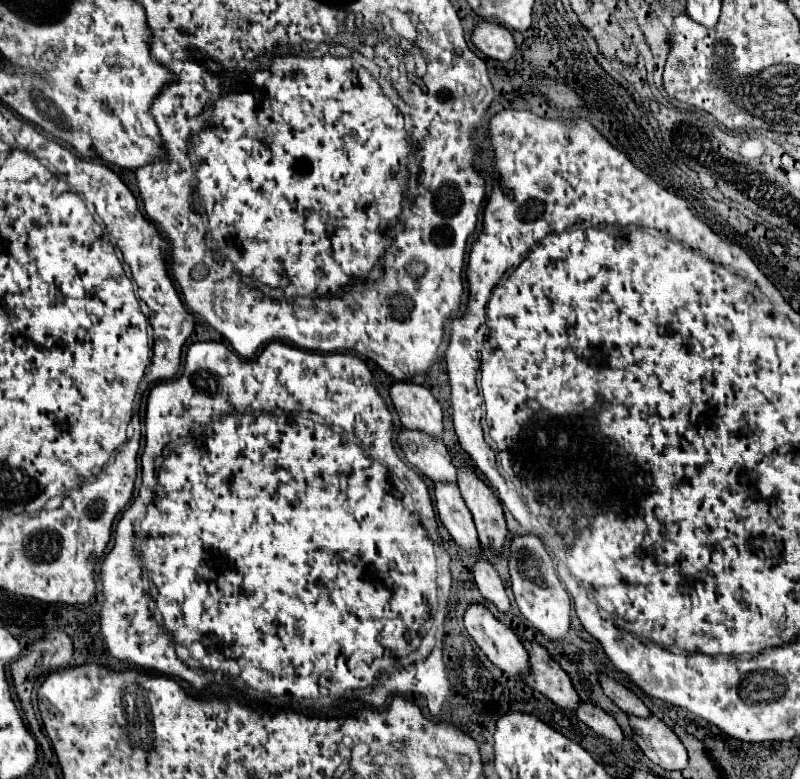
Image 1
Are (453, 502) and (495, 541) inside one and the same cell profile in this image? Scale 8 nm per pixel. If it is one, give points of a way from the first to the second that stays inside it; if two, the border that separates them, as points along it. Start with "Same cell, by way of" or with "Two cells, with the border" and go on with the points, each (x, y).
Two cells, with the border (456, 483), (456, 485), (459, 487), (460, 493), (464, 496), (466, 507), (471, 511), (477, 529), (478, 539), (481, 548)

